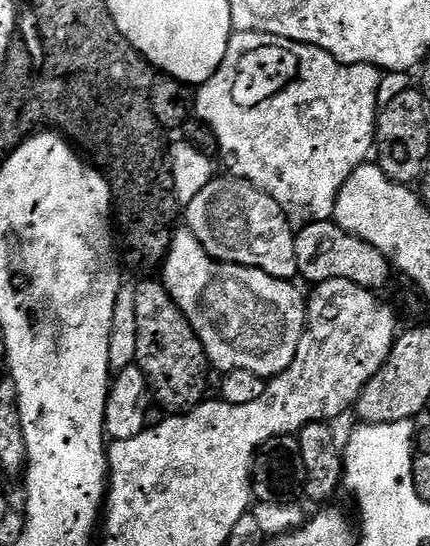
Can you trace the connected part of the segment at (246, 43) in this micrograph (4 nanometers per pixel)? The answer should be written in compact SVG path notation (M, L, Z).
M234 31L229 43L227 43L225 58L199 88L199 92L194 98L193 114L196 119L209 126L216 145L220 149L235 148L234 175L247 179L255 188L269 193L274 200L277 200L290 219L294 221L297 219L298 222L326 223L335 208L335 200L342 184L353 174L355 168L368 163L375 147L375 121L381 108L381 100L379 104L379 76L381 76L381 72L380 69L371 64L341 64L327 52L321 52L309 44L289 42L287 52L279 52L281 43L282 41L275 44L275 48L271 48L271 40L259 40L259 44L255 44L255 40L251 40L251 32Z

